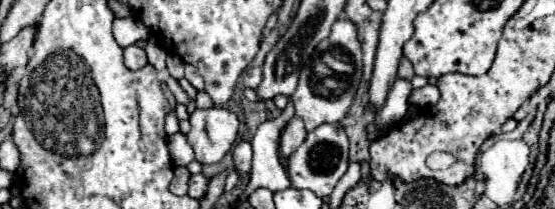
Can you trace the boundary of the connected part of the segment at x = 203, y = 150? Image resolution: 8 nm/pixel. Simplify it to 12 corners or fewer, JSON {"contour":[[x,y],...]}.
{"contour":[[213,107],[189,117],[201,165],[217,163],[237,137],[235,113]]}

